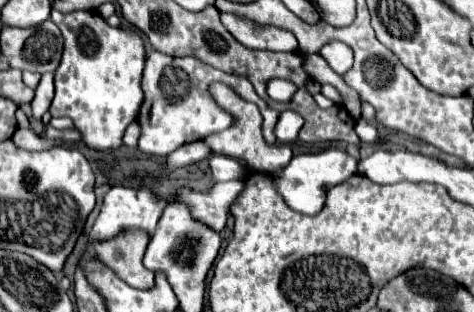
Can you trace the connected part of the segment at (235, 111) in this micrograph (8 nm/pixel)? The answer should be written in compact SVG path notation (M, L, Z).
M214 83L210 85L210 95L212 99L226 111L234 117L234 123L230 129L222 131L222 133L216 133L216 135L210 135L208 139L204 139L208 143L208 147L212 147L214 153L222 153L222 155L228 155L228 157L234 157L234 159L240 159L244 161L248 167L252 167L254 171L262 171L262 173L272 173L280 167L286 167L293 158L293 151L289 145L286 144L272 144L266 143L260 131L260 123L262 123L262 115L258 111L258 107L254 103L248 103L244 101L242 97L238 97L228 85L224 83Z

